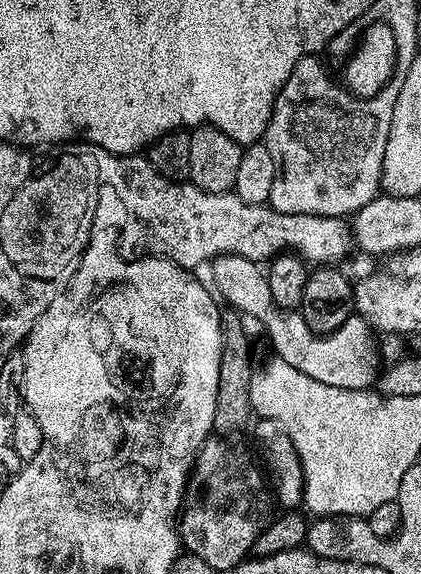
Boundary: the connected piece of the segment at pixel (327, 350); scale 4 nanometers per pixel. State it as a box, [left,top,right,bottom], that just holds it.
[213,255,379,392]

